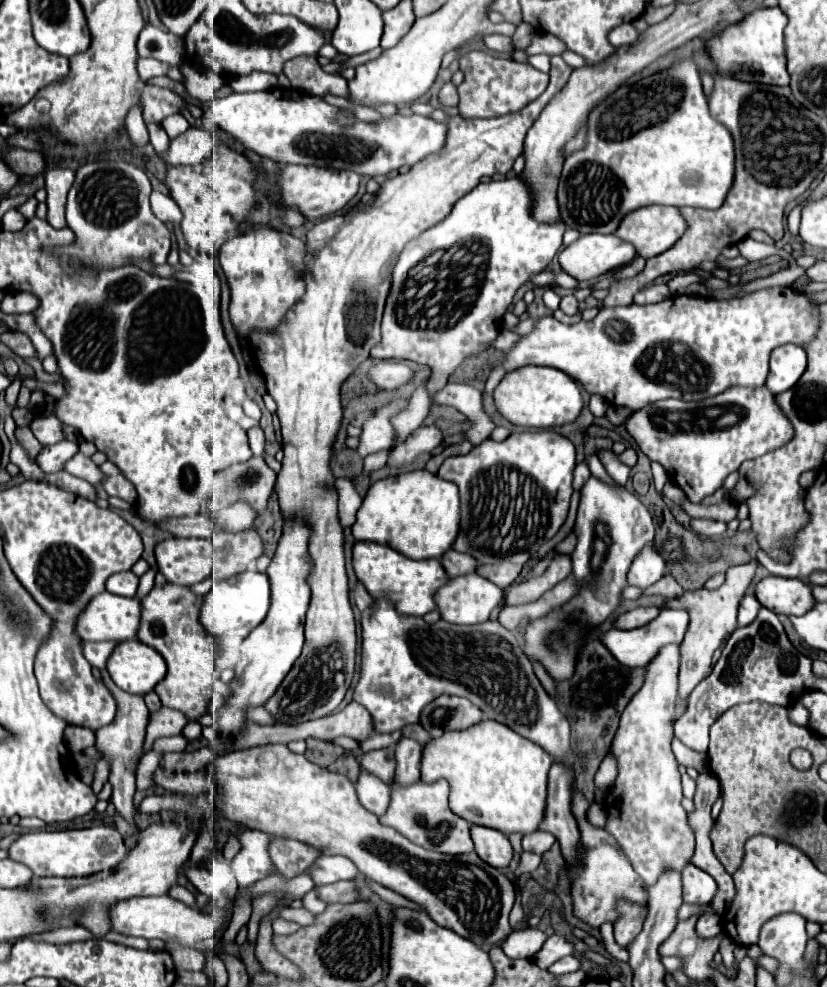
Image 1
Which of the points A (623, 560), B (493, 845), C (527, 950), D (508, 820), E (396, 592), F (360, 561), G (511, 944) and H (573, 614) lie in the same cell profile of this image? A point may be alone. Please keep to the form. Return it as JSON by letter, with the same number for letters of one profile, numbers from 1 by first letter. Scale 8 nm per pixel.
{"A":1,"B":2,"C":3,"D":4,"E":5,"F":5,"G":3,"H":1}

